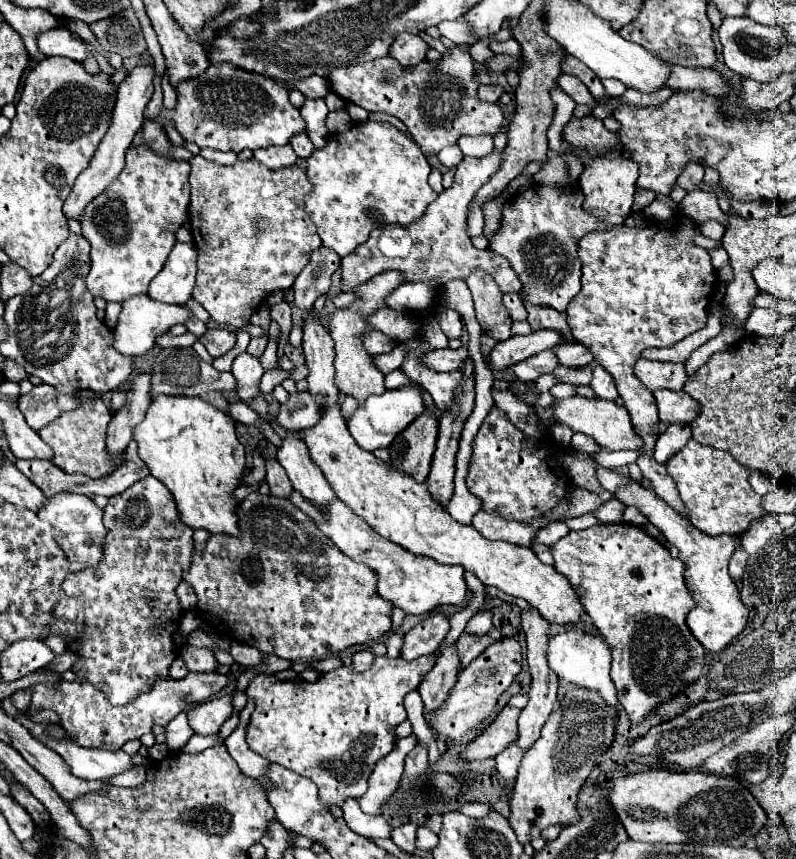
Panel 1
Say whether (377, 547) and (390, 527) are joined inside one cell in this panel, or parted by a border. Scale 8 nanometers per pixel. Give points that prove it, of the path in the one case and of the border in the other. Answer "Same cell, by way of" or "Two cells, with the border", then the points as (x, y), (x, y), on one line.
Two cells, with the border (337, 497), (356, 516), (363, 518), (372, 527), (372, 530), (375, 530), (381, 537), (403, 546), (414, 554), (429, 556), (442, 564), (460, 566)

